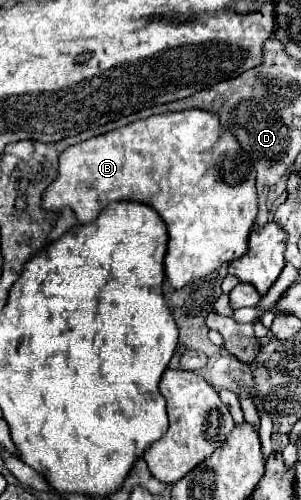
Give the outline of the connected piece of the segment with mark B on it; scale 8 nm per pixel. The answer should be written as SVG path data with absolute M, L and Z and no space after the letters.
M205 109L159 113L91 137L59 155L59 175L45 191L45 205L57 209L57 213L61 207L71 207L79 223L89 223L97 219L105 207L101 199L135 199L149 203L163 217L169 229L165 275L175 289L181 289L247 253L249 233L257 217L255 167L237 137L221 125L219 115Z

